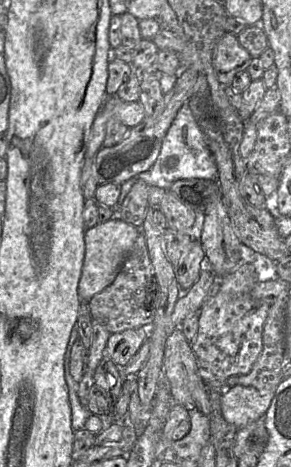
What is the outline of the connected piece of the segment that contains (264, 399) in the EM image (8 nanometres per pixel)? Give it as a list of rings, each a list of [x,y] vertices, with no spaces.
[[[243,385],[227,387],[221,396],[222,416],[237,429],[264,419],[275,392]]]

